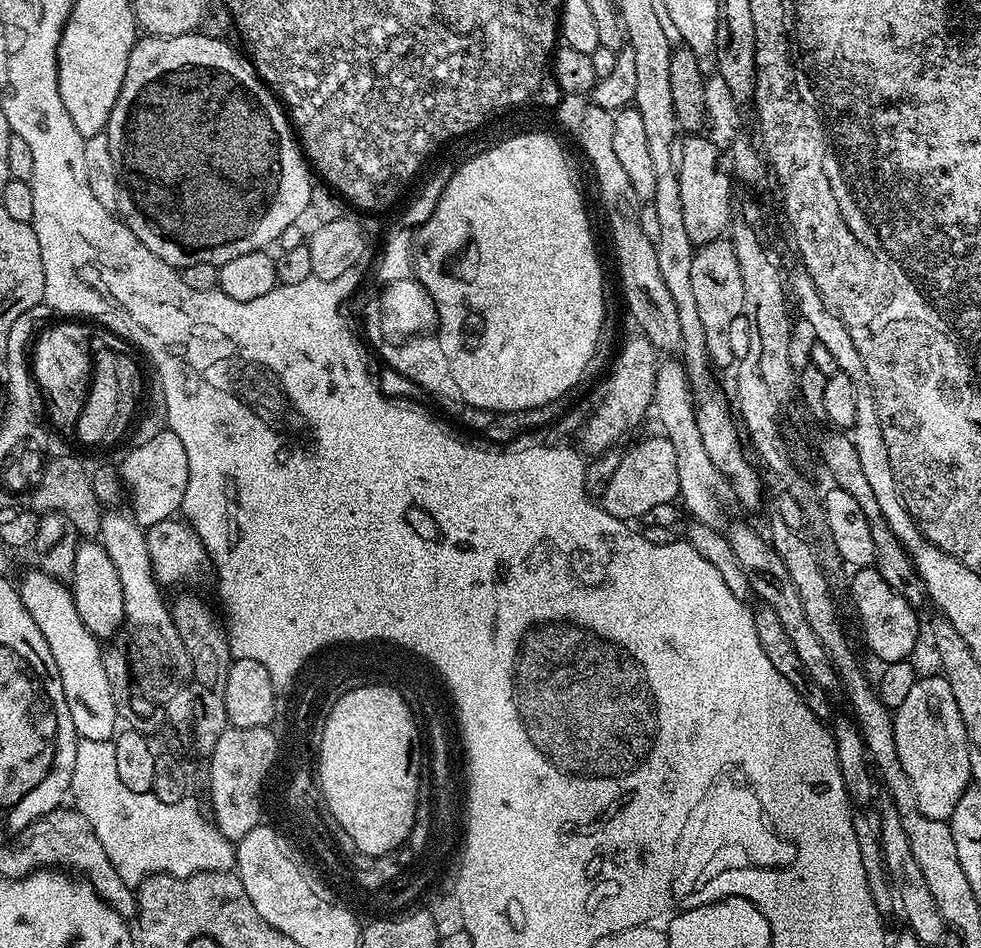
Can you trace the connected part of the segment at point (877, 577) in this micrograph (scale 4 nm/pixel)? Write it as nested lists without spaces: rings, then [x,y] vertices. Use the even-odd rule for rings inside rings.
[[[875,566],[855,569],[851,575],[852,604],[856,607],[856,616],[860,619],[860,628],[864,631],[864,640],[869,650],[880,659],[881,665],[908,660],[920,636],[920,624],[916,621],[917,609],[906,602],[902,594],[890,590]]]

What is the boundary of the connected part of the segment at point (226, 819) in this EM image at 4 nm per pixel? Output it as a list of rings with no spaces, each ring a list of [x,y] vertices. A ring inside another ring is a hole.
[[[229,726],[220,735],[218,742],[214,742],[212,751],[207,757],[208,760],[208,796],[212,799],[211,819],[214,821],[214,828],[231,842],[241,840],[254,826],[262,823],[262,805],[260,795],[256,792],[259,788],[260,777],[268,768],[269,761],[278,757],[278,736],[272,733],[271,727],[259,728],[258,726],[246,726],[245,728],[233,728]]]

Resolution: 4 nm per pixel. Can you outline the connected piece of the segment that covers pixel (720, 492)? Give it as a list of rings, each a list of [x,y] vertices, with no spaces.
[[[676,358],[663,359],[656,367],[655,390],[652,394],[652,412],[662,426],[661,433],[667,438],[677,455],[677,469],[679,482],[679,499],[684,502],[683,507],[691,513],[690,516],[708,525],[719,529],[724,520],[724,507],[730,504],[730,489],[724,475],[710,461],[710,456],[703,445],[702,434],[698,431],[695,404],[692,401],[692,391],[688,385],[688,376],[685,374],[683,363]]]

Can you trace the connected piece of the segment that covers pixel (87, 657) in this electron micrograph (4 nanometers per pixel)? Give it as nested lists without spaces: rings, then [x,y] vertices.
[[[31,571],[18,580],[18,591],[26,610],[30,610],[30,618],[34,618],[38,630],[42,630],[42,638],[46,638],[46,646],[50,646],[50,654],[54,654],[54,666],[58,666],[58,678],[62,678],[62,694],[66,694],[66,706],[70,706],[76,735],[79,739],[97,742],[112,740],[117,731],[118,713],[110,694],[109,679],[106,678],[101,641],[82,626],[71,587],[65,581],[50,578],[50,574]]]

